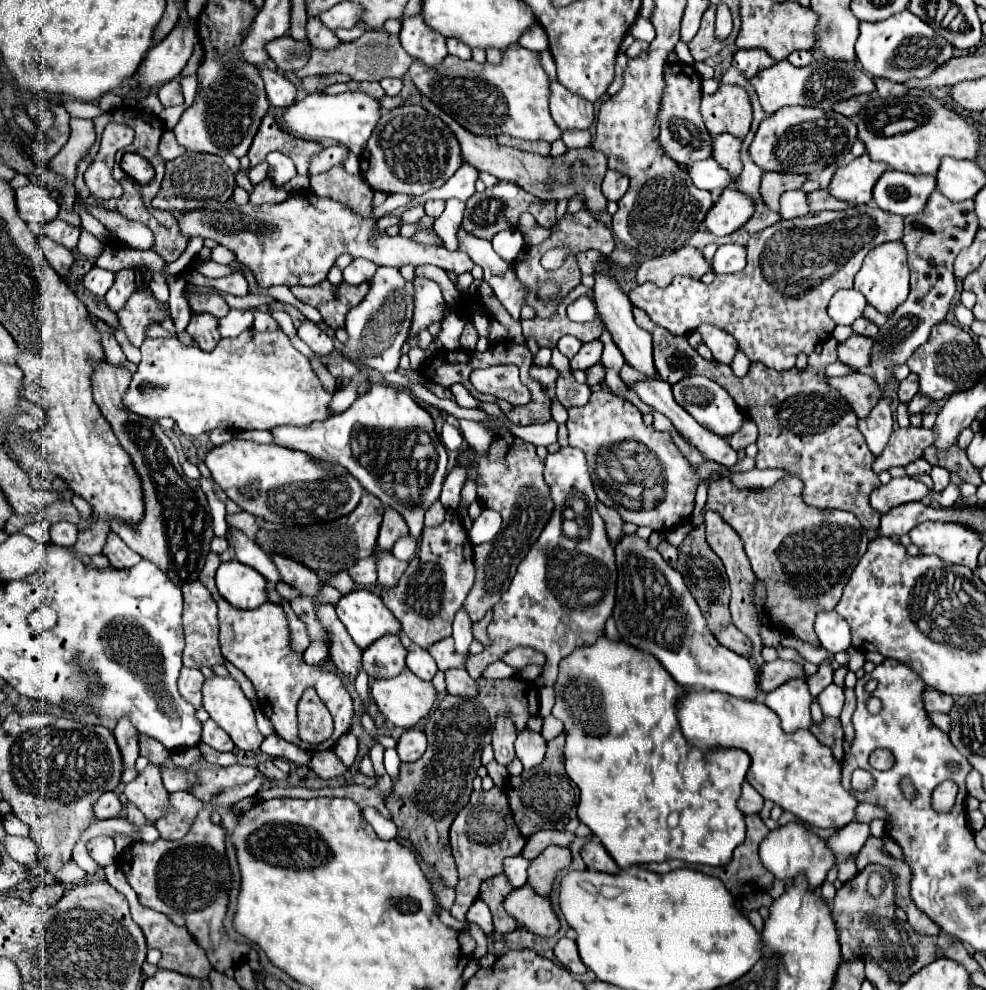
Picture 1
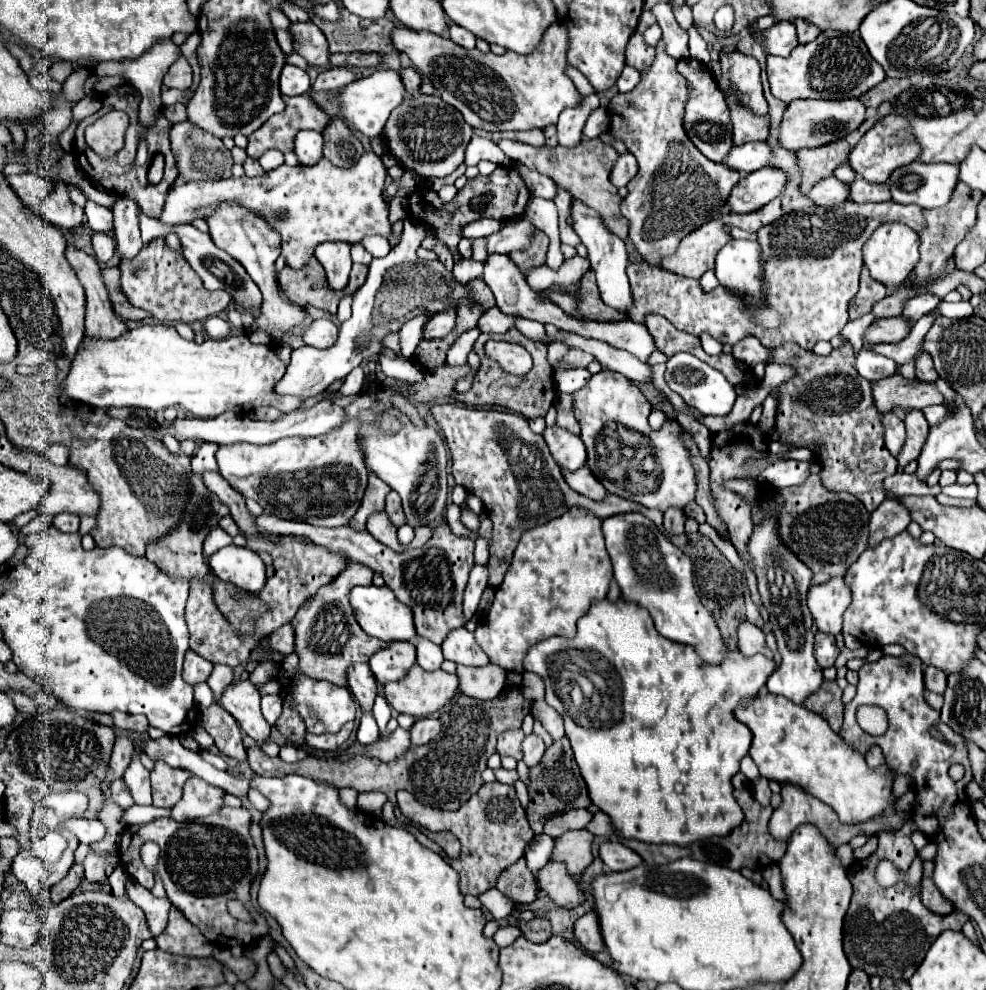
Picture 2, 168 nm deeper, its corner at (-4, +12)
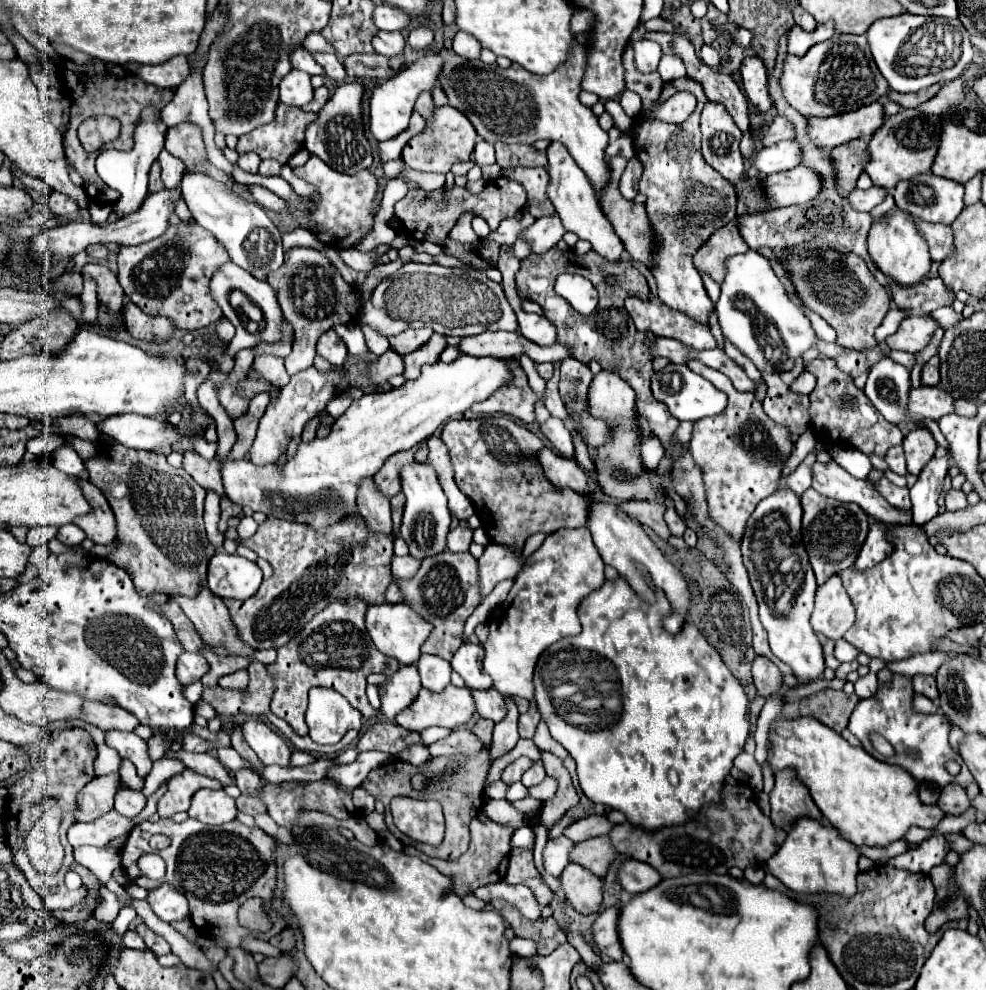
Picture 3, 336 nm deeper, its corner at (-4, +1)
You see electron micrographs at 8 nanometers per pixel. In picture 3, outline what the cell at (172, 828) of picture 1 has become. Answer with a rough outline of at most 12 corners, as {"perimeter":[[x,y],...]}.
{"perimeter":[[202,789],[188,815],[222,825],[236,817],[224,789]]}

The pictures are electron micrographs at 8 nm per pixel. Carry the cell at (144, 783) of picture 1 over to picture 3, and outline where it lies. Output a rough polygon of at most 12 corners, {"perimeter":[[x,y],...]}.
{"perimeter":[[190,769],[168,779],[158,815],[188,811],[192,795],[220,781]]}

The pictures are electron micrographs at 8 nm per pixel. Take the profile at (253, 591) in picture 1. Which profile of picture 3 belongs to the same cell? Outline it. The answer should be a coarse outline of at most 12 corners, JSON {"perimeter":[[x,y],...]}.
{"perimeter":[[216,553],[208,587],[222,599],[248,599],[262,583],[256,563]]}

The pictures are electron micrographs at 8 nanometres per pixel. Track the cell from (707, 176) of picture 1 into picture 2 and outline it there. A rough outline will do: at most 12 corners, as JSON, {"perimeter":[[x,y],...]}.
{"perimeter":[[766,142],[734,146],[724,166],[748,174],[768,166]]}

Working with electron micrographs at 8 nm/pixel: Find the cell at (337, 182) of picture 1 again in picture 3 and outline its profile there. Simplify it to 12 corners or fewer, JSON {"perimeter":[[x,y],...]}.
{"perimeter":[[360,81],[338,85],[304,147],[340,173],[372,165]]}

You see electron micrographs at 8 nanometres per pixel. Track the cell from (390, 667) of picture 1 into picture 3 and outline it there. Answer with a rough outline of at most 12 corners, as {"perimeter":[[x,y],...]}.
{"perimeter":[[416,665],[400,667],[380,685],[380,711],[390,723],[414,703]]}

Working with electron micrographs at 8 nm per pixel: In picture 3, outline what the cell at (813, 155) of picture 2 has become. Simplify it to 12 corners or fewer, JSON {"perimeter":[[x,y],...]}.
{"perimeter":[[856,139],[832,149],[840,195],[850,195],[870,155]]}

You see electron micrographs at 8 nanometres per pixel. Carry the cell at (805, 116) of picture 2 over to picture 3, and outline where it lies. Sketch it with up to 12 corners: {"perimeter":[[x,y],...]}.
{"perimeter":[[874,101],[826,119],[810,117],[810,137],[826,149],[872,135],[884,123]]}

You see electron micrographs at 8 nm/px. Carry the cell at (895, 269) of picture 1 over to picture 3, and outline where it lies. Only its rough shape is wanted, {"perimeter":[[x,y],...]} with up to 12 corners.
{"perimeter":[[910,213],[870,227],[868,253],[884,275],[914,285],[932,265]]}

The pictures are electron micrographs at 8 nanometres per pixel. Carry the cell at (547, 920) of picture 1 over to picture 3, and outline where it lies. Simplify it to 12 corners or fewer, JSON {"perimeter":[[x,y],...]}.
{"perimeter":[[578,863],[560,875],[568,903],[596,913],[604,879]]}

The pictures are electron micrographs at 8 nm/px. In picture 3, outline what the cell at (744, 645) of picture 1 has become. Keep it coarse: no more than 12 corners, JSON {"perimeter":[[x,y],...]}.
{"perimeter":[[762,655],[752,675],[758,695],[770,697],[782,689],[780,669]]}

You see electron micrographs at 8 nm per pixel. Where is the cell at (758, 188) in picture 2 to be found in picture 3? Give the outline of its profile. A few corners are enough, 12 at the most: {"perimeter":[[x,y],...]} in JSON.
{"perimeter":[[798,165],[768,175],[770,207],[810,203],[822,175]]}

